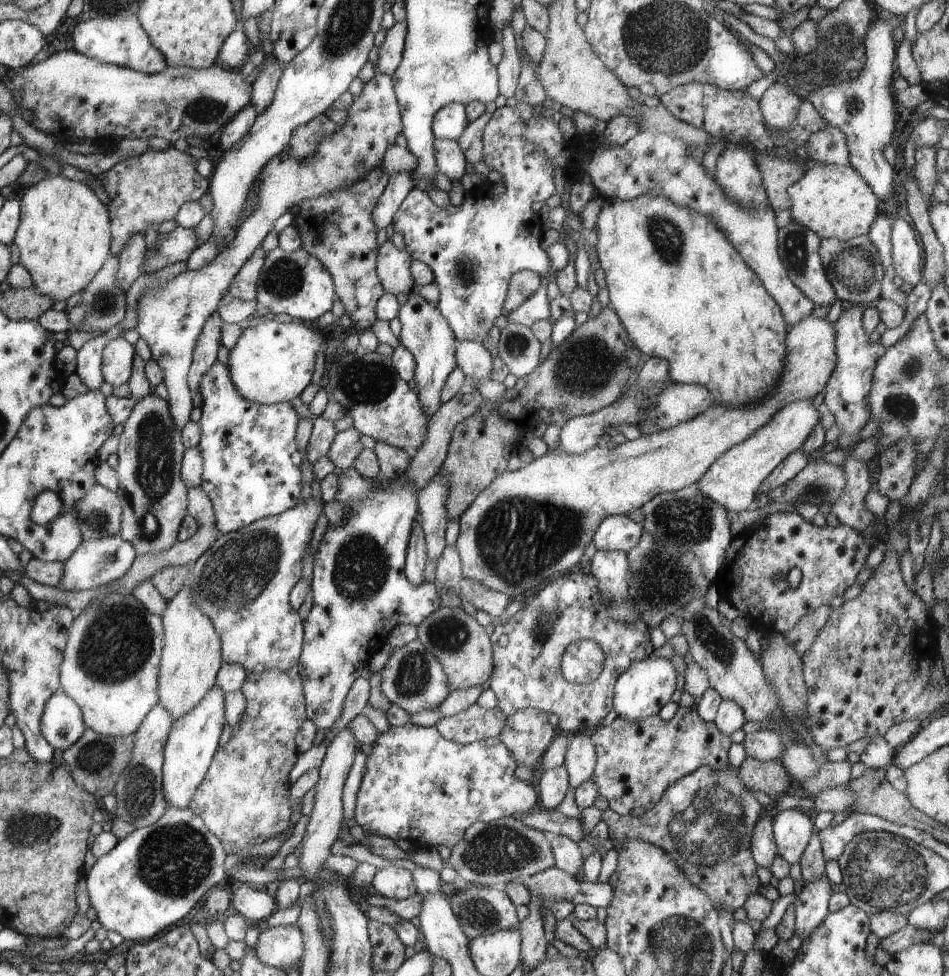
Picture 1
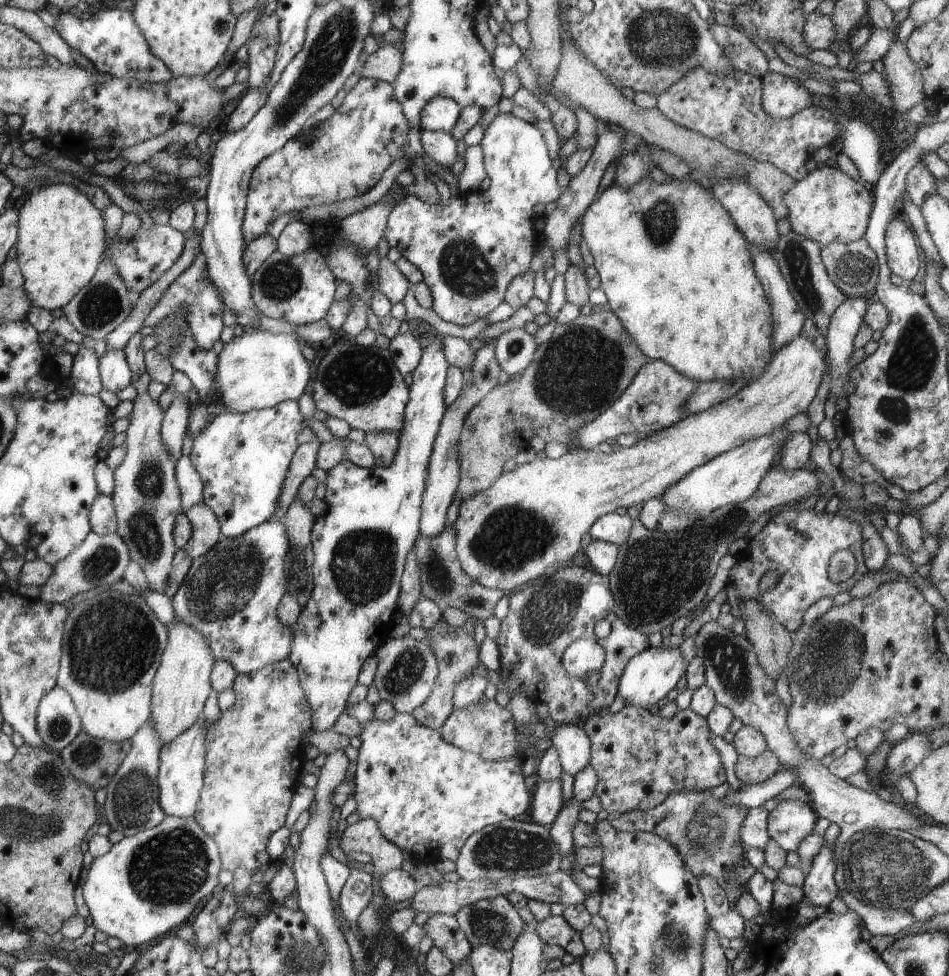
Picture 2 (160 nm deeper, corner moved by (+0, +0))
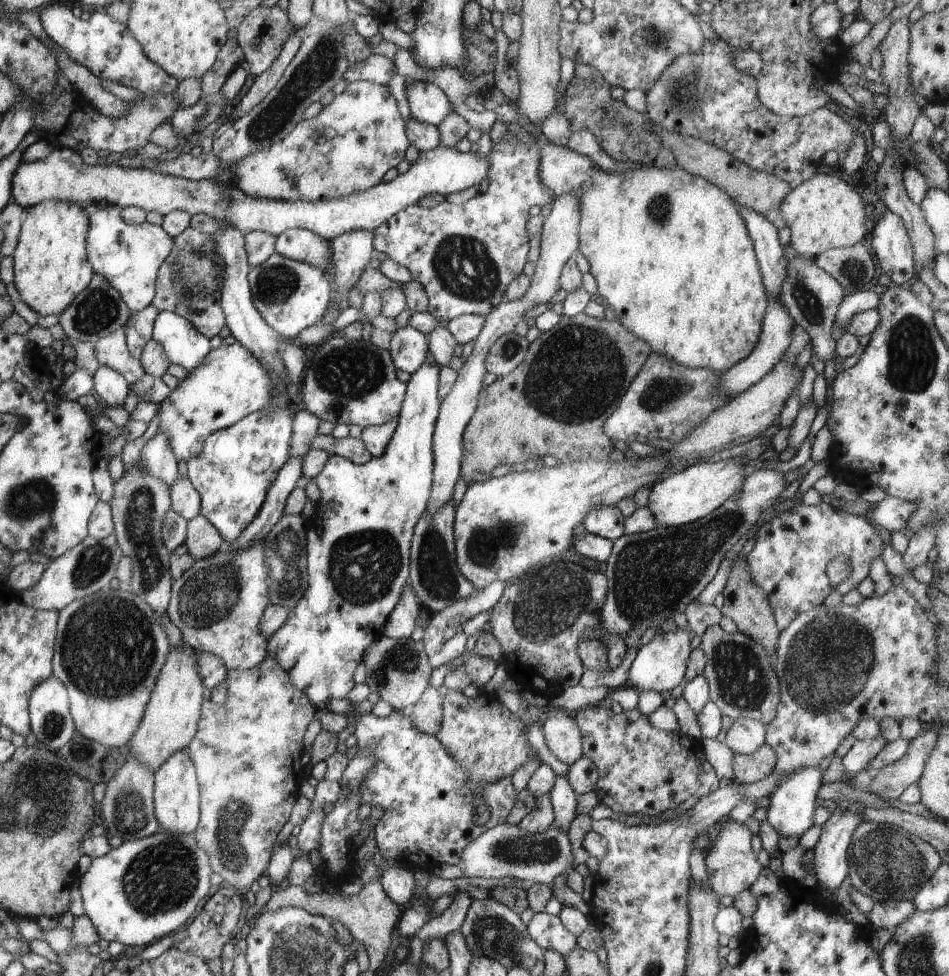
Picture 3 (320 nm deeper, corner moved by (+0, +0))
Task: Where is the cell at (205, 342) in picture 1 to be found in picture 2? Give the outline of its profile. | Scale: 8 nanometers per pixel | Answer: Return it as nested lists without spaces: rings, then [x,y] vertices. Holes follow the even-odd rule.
[[[200,253],[194,262],[182,272],[173,284],[168,286],[159,303],[152,308],[152,311],[144,320],[144,328],[147,331],[158,324],[160,320],[170,315],[170,312],[186,312],[186,320],[191,334],[196,338],[198,348],[202,350],[212,350],[214,344],[221,340],[221,333],[225,331],[224,324],[224,306],[226,302],[222,300],[222,294],[218,292],[218,288],[210,280],[209,264],[205,257]]]

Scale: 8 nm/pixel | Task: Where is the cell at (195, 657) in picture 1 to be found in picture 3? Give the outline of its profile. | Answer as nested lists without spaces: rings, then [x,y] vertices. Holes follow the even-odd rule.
[[[182,642],[172,648],[165,667],[157,677],[152,699],[145,710],[145,718],[128,743],[130,755],[144,762],[152,772],[156,773],[174,752],[185,750],[197,735],[197,725],[201,721],[201,710],[205,704],[205,682],[202,681],[198,653],[190,644]]]

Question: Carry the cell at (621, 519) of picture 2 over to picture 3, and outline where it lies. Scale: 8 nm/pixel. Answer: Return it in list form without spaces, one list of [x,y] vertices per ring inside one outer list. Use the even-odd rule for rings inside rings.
[[[598,506],[592,508],[582,526],[586,533],[614,541],[624,536],[625,517],[617,506]]]

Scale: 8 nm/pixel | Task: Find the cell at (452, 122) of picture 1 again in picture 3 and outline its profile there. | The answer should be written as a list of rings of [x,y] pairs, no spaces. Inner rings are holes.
[[[408,77],[405,84],[408,104],[414,120],[438,127],[448,118],[452,104],[438,86]]]

